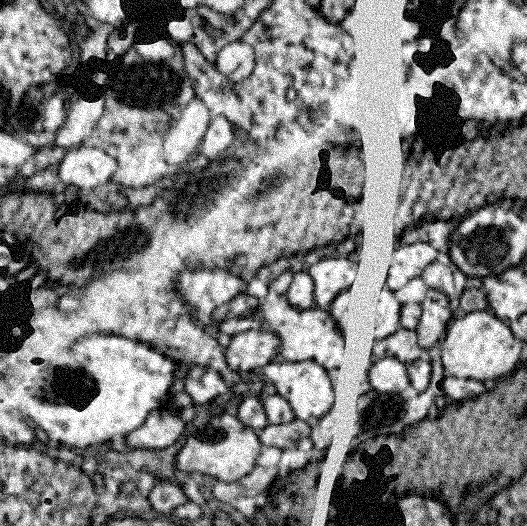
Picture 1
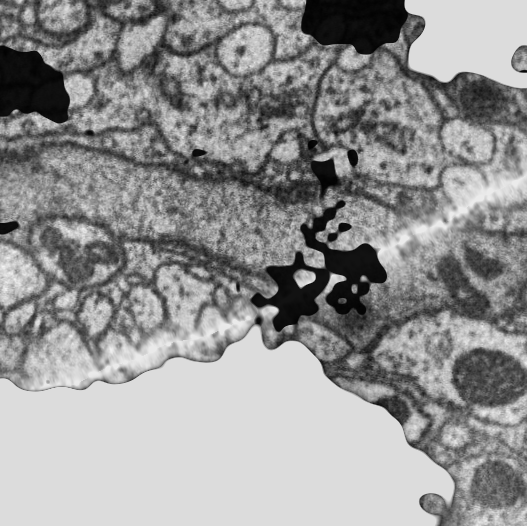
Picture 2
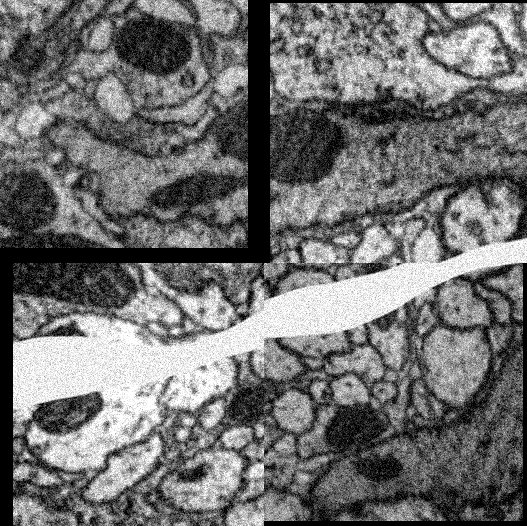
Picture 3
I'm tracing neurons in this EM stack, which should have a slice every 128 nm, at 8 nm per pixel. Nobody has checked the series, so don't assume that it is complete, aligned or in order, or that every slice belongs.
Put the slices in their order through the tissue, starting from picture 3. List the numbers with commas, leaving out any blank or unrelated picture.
3, 1, 2

